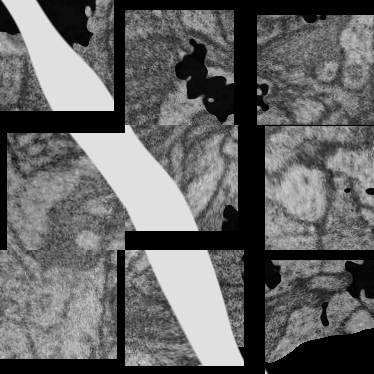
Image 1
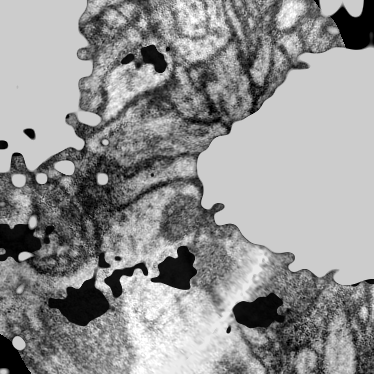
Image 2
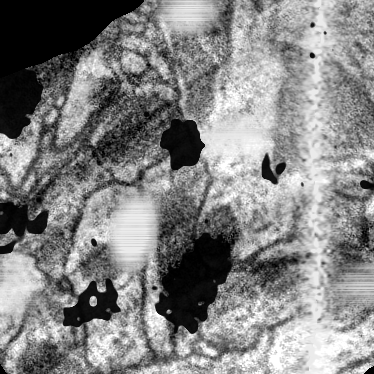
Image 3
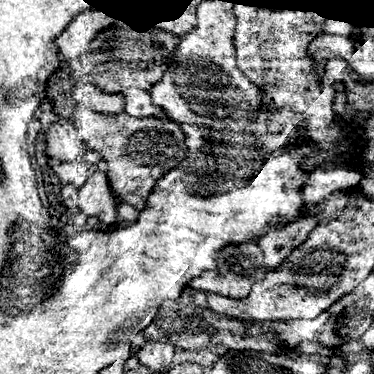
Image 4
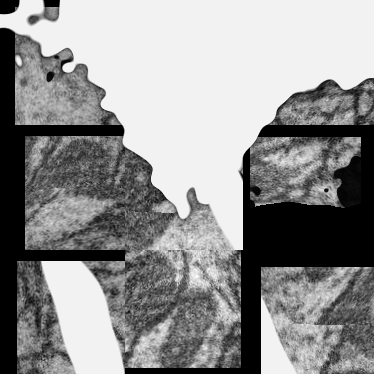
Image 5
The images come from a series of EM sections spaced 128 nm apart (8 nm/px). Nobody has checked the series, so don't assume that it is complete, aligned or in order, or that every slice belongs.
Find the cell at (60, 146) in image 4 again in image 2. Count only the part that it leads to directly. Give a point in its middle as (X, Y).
(3, 192)

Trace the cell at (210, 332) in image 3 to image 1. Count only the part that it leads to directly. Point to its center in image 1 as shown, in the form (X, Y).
(200, 17)

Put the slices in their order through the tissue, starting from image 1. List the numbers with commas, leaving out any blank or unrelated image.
1, 2, 3, 5, 4

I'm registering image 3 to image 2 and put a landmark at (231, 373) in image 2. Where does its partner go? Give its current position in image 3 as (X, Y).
(204, 48)

